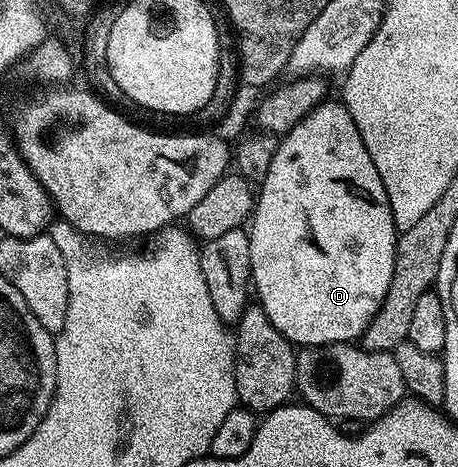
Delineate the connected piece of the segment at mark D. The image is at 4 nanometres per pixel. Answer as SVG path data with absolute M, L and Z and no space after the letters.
M322 103L312 109L291 132L284 134L278 140L273 161L267 168L265 180L260 182L259 192L255 197L255 208L251 214L253 226L249 225L247 229L249 250L251 251L251 271L253 272L251 285L255 290L256 300L259 302L261 310L267 315L267 319L271 319L271 323L275 323L278 331L297 347L356 342L372 323L373 317L383 303L384 296L387 295L396 261L399 230L393 218L391 203L387 199L387 191L383 187L383 179L379 179L379 171L375 171L375 163L355 127L355 119L351 119L347 107L343 103L329 104Z

